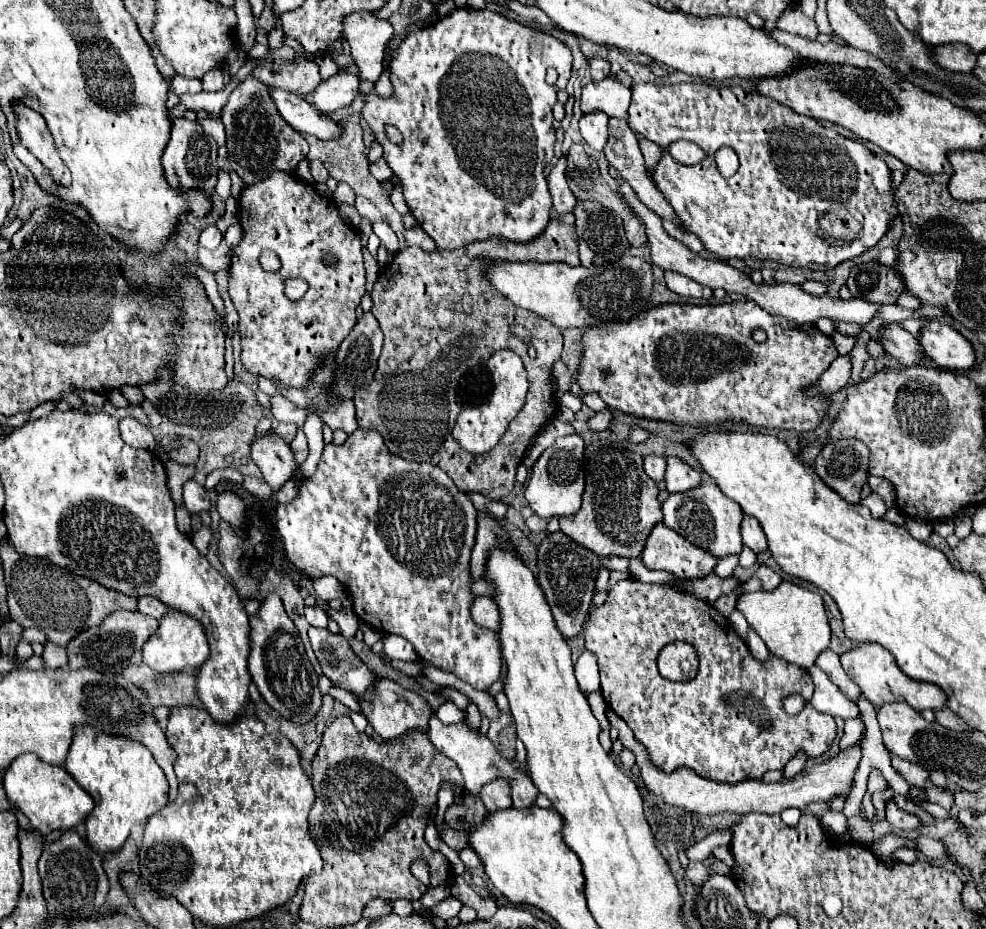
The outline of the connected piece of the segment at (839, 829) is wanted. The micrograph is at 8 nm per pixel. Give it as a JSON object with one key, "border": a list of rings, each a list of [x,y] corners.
{"border":[[[827,811],[823,817],[821,817],[821,823],[823,825],[829,825],[837,835],[839,833],[845,833],[849,831],[849,825],[847,825],[847,817],[843,813],[835,813],[835,811]]]}

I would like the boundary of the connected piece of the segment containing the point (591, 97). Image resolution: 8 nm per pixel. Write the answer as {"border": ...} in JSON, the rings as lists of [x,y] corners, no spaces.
{"border":[[[611,75],[599,83],[591,81],[583,87],[583,95],[581,95],[583,113],[593,109],[603,109],[609,117],[627,119],[629,103],[631,103],[629,87],[625,87]]]}

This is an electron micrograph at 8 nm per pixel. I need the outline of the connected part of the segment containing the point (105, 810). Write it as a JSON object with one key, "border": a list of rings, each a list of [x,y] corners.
{"border":[[[93,725],[73,727],[73,743],[65,759],[65,769],[95,799],[95,809],[87,817],[87,839],[101,855],[121,849],[131,825],[145,821],[167,803],[169,787],[163,769],[145,745],[125,735],[109,735]]]}

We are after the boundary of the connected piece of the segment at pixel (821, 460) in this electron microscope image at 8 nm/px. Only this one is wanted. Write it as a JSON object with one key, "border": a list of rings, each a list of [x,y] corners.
{"border":[[[859,439],[829,441],[827,445],[823,445],[823,449],[819,451],[819,455],[815,459],[815,473],[819,477],[823,477],[823,481],[831,489],[835,489],[841,497],[845,497],[845,501],[859,503],[861,489],[863,489],[863,485],[867,485],[867,479],[869,479],[869,455],[871,455],[869,447]]]}

